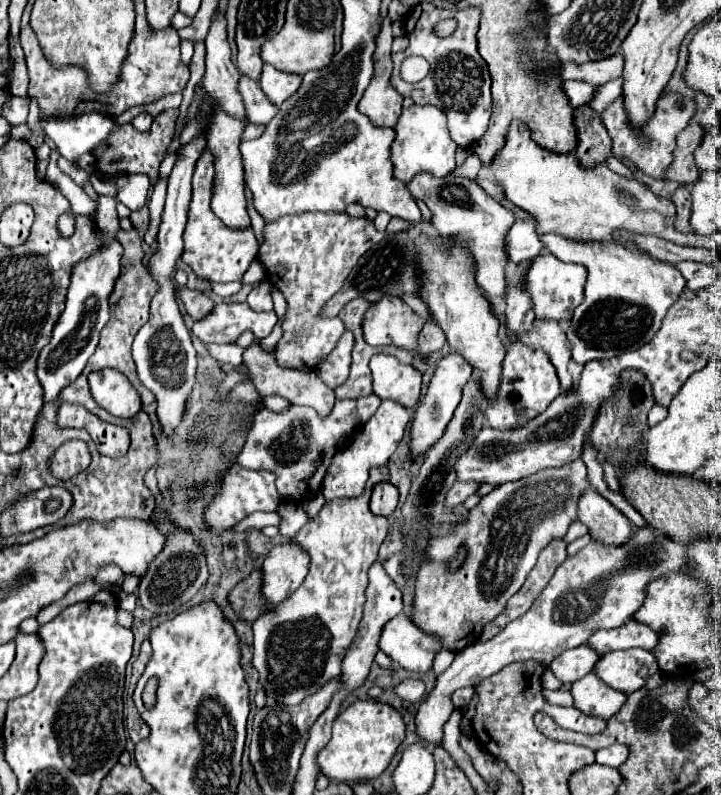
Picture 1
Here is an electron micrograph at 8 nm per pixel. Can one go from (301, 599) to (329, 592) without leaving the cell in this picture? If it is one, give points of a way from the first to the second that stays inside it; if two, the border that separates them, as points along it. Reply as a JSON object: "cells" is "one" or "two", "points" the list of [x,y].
{"cells":"one","points":[[317,604]]}

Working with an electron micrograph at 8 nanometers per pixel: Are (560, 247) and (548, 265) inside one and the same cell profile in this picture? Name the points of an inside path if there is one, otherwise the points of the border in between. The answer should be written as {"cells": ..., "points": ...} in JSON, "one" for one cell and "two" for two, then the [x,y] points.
{"cells":"two","points":[[549,253],[558,257],[561,261],[578,263],[588,269],[588,278],[586,278],[584,286],[584,299],[573,313],[571,320]]}

